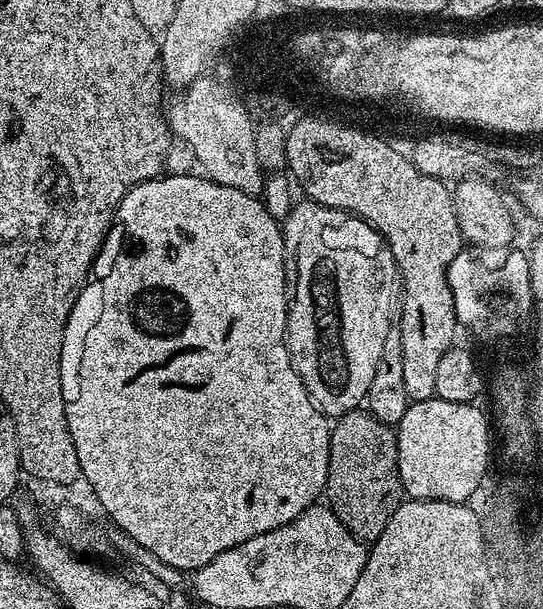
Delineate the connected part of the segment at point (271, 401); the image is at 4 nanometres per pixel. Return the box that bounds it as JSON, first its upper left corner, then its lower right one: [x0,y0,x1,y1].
[64,174,332,574]

